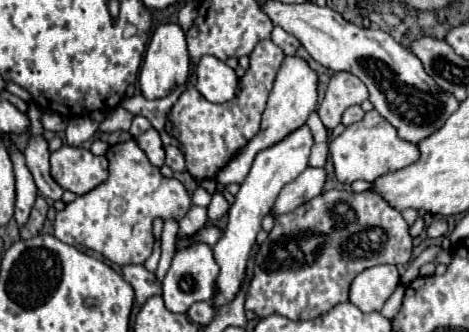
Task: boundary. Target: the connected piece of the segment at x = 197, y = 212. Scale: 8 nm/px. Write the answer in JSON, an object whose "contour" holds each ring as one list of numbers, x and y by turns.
{"contour":[[193,205,187,211,187,215,179,221,179,237,181,237,181,241,177,243,177,247,189,247,189,245,193,245,193,241,189,241,189,237,193,233,197,233,207,221,209,221,207,207,195,207]]}

